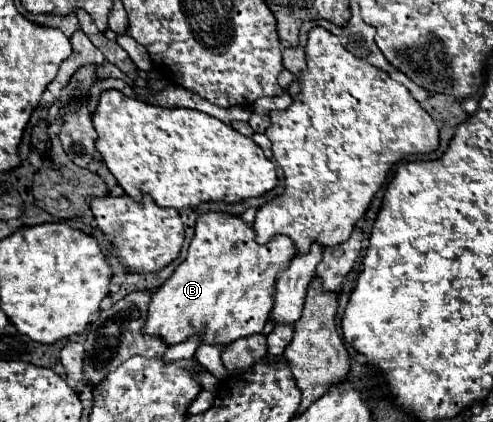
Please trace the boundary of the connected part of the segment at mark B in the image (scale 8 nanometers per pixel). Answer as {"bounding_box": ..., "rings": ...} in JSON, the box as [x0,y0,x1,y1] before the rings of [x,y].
{"bounding_box":[142,213,296,345],"rings":[[[204,213],[198,217],[194,239],[188,247],[186,261],[178,265],[174,275],[152,293],[148,305],[148,319],[142,327],[144,335],[156,335],[164,339],[166,345],[178,345],[190,337],[200,337],[208,345],[230,345],[240,337],[250,337],[262,333],[268,313],[272,311],[272,295],[278,271],[286,269],[296,255],[292,239],[276,237],[266,245],[254,241],[254,229],[248,227],[240,217],[230,217],[224,213]]]}

